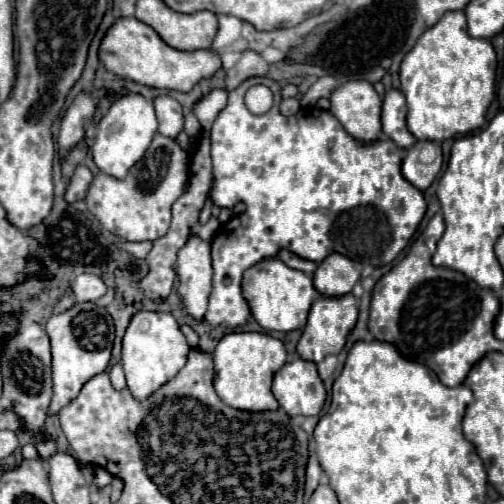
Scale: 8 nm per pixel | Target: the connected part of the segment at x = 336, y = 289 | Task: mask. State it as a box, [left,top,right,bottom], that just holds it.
[313,255,361,297]

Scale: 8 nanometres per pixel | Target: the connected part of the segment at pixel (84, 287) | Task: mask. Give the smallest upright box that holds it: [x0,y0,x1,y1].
[73,275,107,303]

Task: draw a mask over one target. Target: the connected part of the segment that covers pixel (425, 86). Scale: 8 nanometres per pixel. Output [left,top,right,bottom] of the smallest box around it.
[401,11,495,141]

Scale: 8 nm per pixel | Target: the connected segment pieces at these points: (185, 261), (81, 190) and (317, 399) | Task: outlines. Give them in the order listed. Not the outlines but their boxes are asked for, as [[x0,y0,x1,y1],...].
[[177,237,213,321],[65,165,93,203],[273,359,327,415]]

